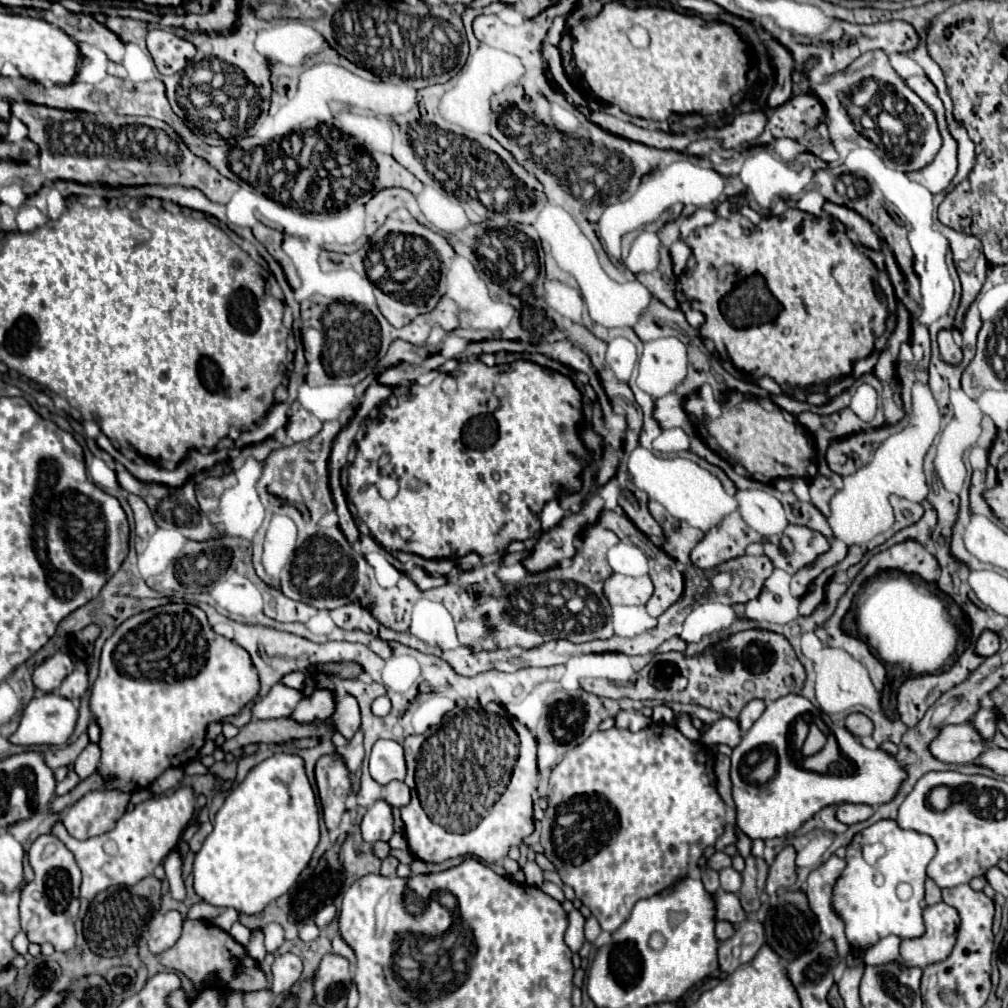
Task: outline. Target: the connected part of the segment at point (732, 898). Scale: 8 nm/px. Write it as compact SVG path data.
M718 892L714 898L716 898L716 918L718 920L728 920L732 924L740 924L748 920L748 914L742 910L736 894Z

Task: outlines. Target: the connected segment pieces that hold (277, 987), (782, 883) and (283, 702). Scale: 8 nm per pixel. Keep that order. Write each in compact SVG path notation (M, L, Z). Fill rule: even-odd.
M292 952L278 954L274 958L274 964L272 964L272 974L274 974L272 992L274 994L282 994L282 992L290 990L290 986L300 978L302 960L296 954L292 954Z
M786 846L770 866L766 892L774 894L778 888L788 888L796 882L796 850L792 846Z
M278 684L278 686L274 686L274 690L270 690L270 694L266 698L262 698L254 704L252 714L254 714L254 718L260 718L260 720L290 716L294 712L296 704L304 698L306 696L300 690Z

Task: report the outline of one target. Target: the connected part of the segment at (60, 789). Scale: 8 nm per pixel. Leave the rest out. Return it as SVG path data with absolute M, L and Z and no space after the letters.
M70 768L68 770L68 776L62 780L62 782L58 782L58 786L56 786L56 796L62 796L62 794L66 794L66 792L70 792L76 784L80 782L80 778L78 778L78 774Z

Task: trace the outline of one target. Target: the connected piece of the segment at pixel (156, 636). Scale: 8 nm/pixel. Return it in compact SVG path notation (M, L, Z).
M166 604L166 606L158 606L154 610L146 610L142 614L136 614L132 618L128 618L126 622L122 622L116 632L106 640L104 648L102 648L102 656L100 656L100 674L92 686L92 696L90 696L90 708L96 716L96 722L102 728L102 738L100 738L100 748L102 748L102 758L100 758L100 768L98 772L108 780L106 788L120 788L126 792L136 792L136 790L144 790L146 786L150 786L152 780L156 780L164 770L172 768L172 766L184 766L188 762L192 762L196 758L196 754L200 752L202 744L204 744L204 734L206 734L206 726L210 722L222 722L228 716L236 716L240 714L240 710L250 704L260 692L260 682L258 682L258 672L254 670L254 664L250 660L250 654L238 646L236 642L214 634L214 630L210 628L206 614L192 604Z

